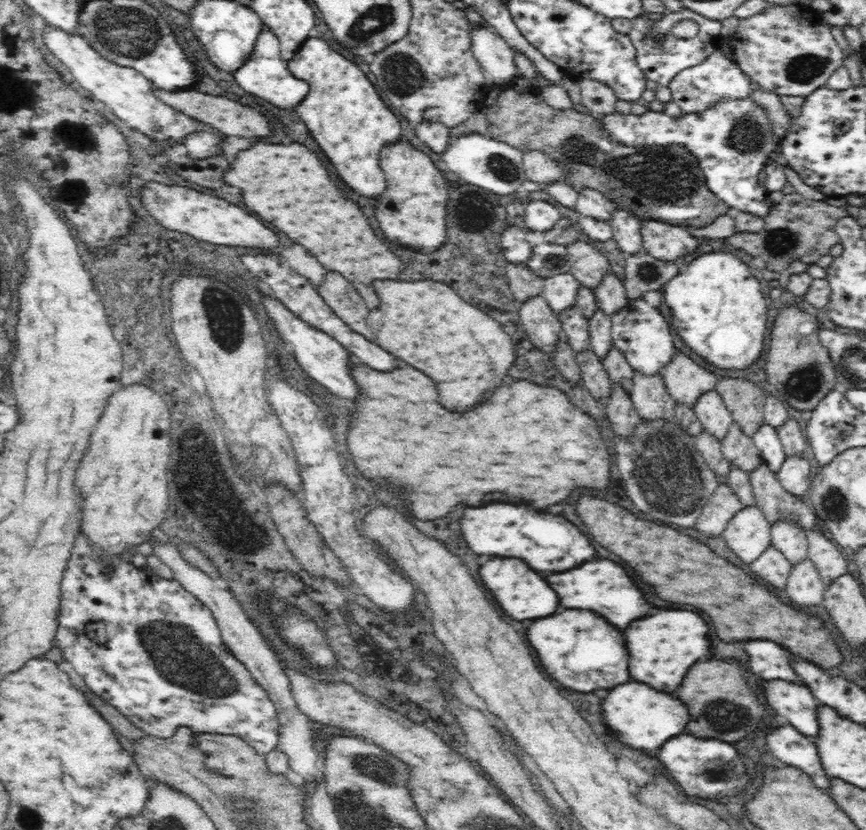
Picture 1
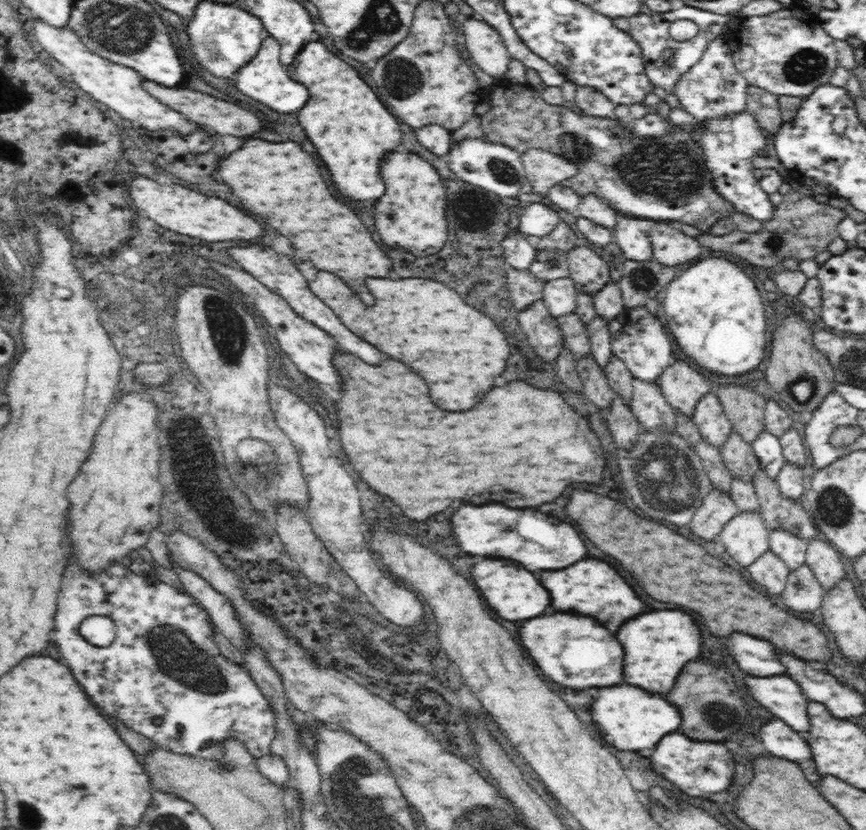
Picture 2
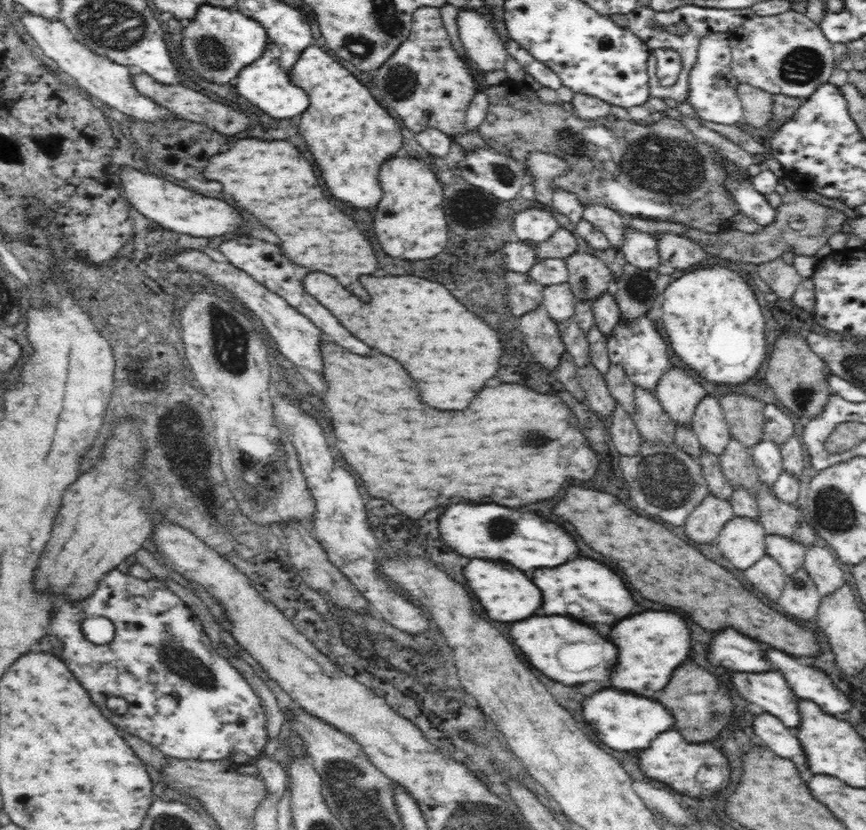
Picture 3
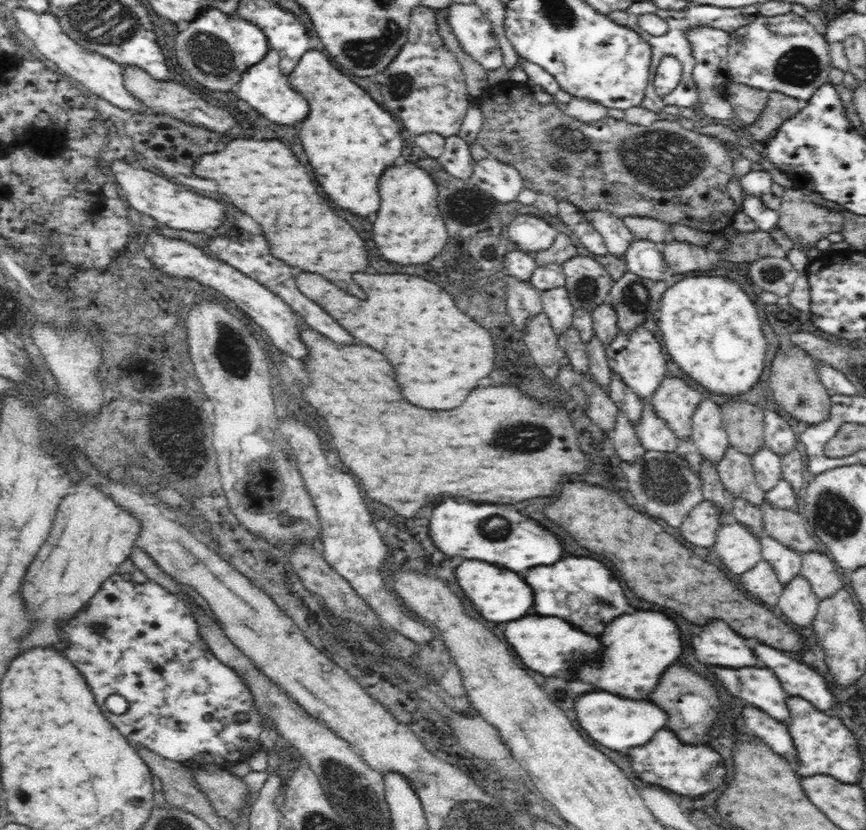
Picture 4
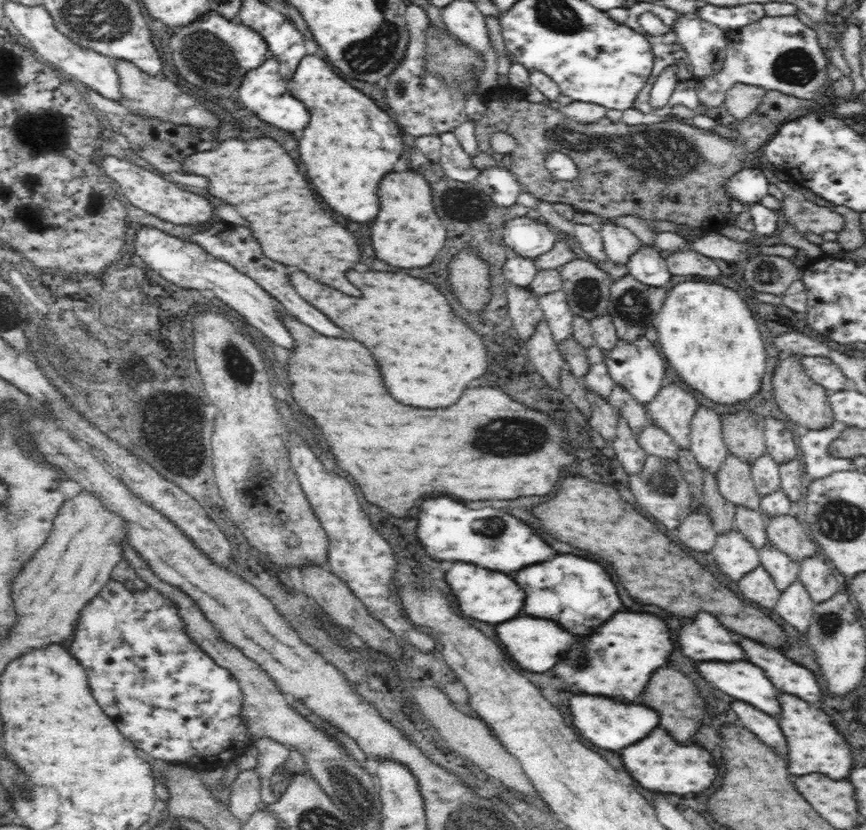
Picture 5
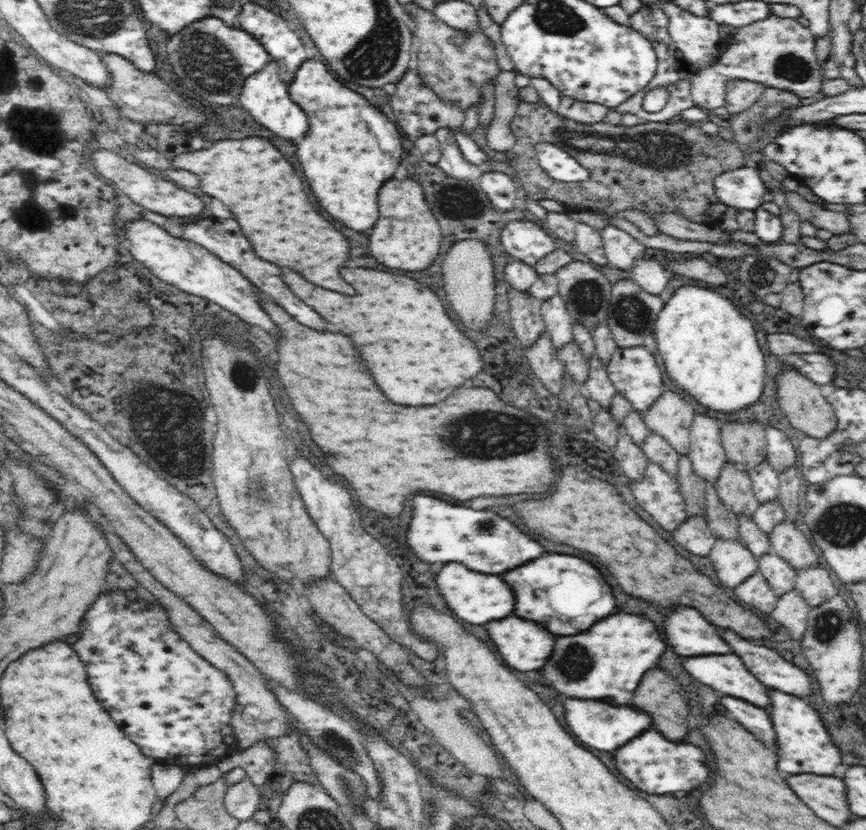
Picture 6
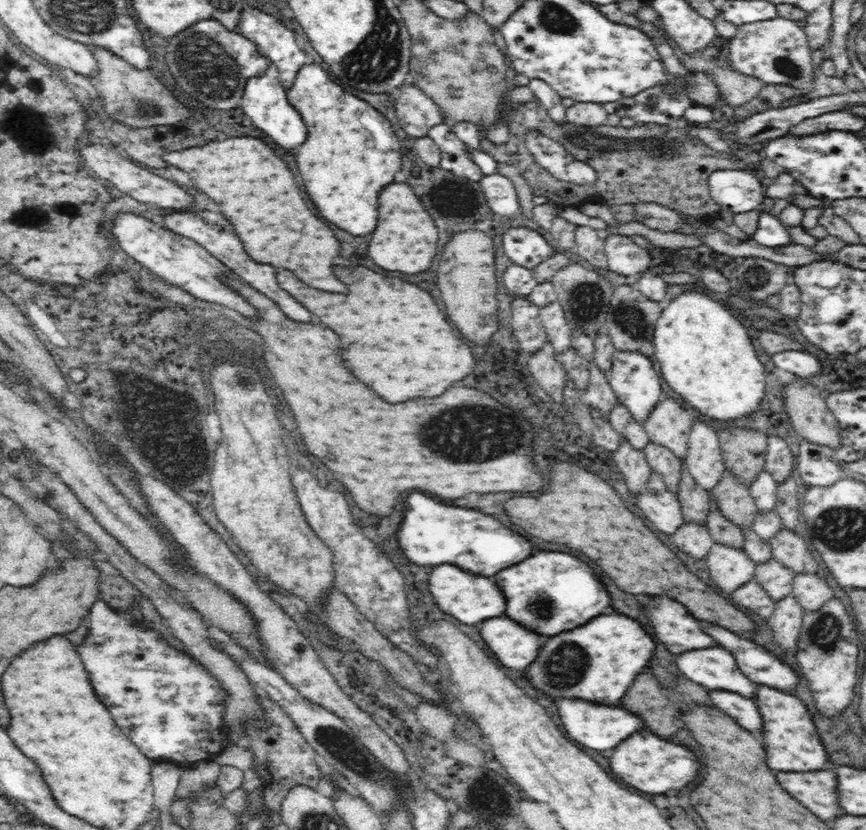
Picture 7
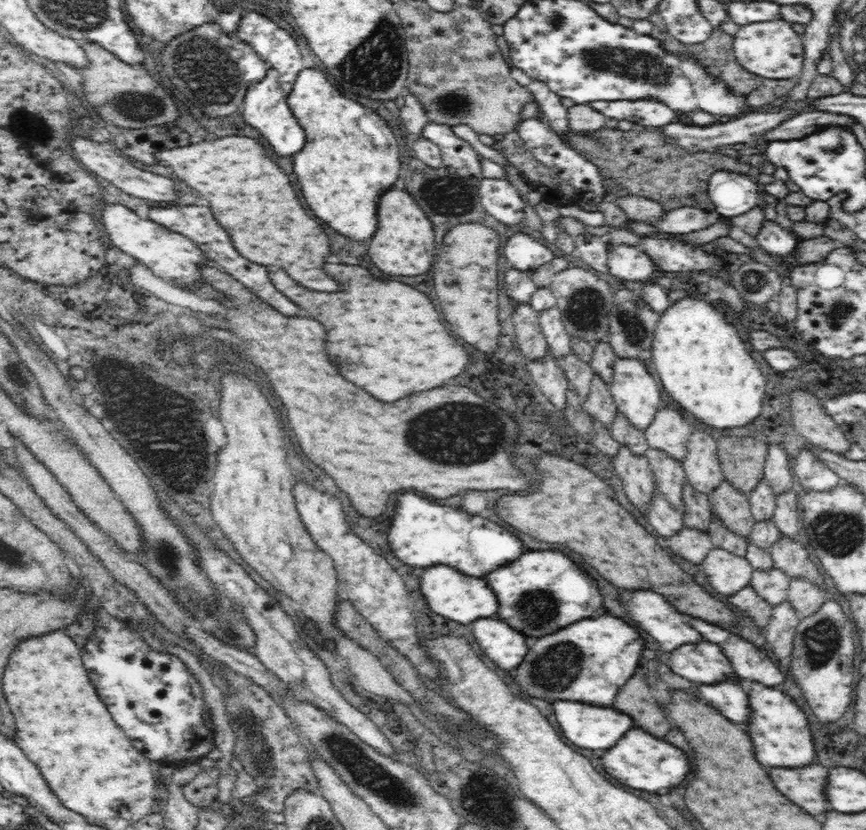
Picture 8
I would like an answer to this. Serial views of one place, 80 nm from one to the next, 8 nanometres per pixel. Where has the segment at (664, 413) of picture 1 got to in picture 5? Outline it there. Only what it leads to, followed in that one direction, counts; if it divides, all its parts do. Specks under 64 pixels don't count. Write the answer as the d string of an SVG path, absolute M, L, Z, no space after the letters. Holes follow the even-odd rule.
M651 420L638 432L637 439L648 455L678 460L679 446L663 428L656 426Z

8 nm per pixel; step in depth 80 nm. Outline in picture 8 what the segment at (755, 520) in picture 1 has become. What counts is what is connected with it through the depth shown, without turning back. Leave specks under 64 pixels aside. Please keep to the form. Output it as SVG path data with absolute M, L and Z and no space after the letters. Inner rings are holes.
M713 548L701 564L712 588L724 596L746 588L754 572L744 556L732 554L723 548Z

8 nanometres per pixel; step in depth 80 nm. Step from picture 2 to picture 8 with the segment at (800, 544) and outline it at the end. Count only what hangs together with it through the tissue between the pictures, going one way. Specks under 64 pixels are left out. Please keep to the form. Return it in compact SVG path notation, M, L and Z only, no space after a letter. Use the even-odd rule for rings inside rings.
M772 567L770 570L755 570L749 585L774 607L787 600L792 580L784 571Z

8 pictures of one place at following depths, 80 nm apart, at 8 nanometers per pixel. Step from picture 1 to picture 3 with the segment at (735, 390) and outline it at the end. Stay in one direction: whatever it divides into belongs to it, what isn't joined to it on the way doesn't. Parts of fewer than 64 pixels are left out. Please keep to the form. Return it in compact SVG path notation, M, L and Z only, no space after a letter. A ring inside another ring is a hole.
M724 394L719 403L724 411L731 438L735 438L748 448L764 439L765 404L763 402L758 402L750 396Z

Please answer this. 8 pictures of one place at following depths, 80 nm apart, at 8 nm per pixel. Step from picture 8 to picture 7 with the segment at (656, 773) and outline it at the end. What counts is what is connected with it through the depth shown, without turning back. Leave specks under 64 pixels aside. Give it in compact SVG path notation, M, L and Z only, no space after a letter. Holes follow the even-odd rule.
M638 730L630 738L626 738L626 742L620 742L612 750L612 756L608 760L616 776L620 776L630 786L648 794L664 794L668 790L678 790L688 782L692 782L700 770L698 758L688 748L664 742L648 730Z

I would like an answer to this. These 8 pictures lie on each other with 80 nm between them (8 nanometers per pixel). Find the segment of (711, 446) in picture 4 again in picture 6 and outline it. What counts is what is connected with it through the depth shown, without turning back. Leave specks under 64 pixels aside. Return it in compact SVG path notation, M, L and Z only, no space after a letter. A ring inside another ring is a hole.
M696 414L690 427L691 443L687 456L694 472L705 483L715 485L720 471L728 461L721 441L718 422L710 416Z

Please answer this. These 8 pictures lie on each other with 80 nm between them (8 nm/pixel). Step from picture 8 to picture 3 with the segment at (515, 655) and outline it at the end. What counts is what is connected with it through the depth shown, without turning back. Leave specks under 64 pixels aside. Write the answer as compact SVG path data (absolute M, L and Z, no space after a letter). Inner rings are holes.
M530 616L522 622L514 622L510 626L510 636L514 644L522 650L524 658L544 672L548 678L558 680L562 684L576 682L608 682L610 670L616 664L616 648L600 636L596 630L574 622L564 616Z

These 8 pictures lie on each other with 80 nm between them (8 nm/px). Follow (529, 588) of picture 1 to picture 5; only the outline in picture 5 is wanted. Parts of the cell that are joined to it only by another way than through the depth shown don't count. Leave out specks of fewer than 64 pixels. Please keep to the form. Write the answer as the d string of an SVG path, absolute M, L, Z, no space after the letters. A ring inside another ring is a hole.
M456 562L448 572L446 572L446 582L450 586L450 592L456 600L456 606L466 618L474 618L480 622L506 622L510 618L516 618L518 612L522 610L524 604L524 590L506 574L486 570L482 566L470 566L466 562Z

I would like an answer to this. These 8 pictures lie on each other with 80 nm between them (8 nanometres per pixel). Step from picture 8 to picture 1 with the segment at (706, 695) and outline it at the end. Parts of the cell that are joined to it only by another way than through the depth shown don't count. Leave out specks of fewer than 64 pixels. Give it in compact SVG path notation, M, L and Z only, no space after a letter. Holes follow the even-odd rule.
M784 725L771 730L768 736L766 736L766 742L768 742L768 748L776 758L780 758L782 762L786 762L790 766L796 766L796 768L808 772L808 776L810 776L816 786L830 788L831 777L823 769L816 743L812 738L802 735L792 725Z

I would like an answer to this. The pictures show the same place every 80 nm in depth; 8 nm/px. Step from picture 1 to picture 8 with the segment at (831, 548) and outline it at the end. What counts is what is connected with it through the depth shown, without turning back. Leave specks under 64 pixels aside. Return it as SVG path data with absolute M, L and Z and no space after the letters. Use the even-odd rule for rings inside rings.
M805 578L793 579L787 592L787 601L801 618L814 614L830 598L825 588Z

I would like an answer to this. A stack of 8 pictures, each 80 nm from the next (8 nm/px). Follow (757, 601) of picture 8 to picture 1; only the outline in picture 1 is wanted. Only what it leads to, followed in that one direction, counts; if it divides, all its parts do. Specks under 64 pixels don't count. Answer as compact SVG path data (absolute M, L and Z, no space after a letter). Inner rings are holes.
M773 546L768 547L752 564L750 570L774 588L786 588L786 578L793 564Z

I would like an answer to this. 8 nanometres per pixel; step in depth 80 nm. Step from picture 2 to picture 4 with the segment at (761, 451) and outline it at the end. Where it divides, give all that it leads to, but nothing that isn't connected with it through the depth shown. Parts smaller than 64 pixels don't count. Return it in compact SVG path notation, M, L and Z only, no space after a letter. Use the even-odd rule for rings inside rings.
M762 446L756 454L752 454L756 483L762 493L774 488L781 480L781 456L772 452L769 446Z

